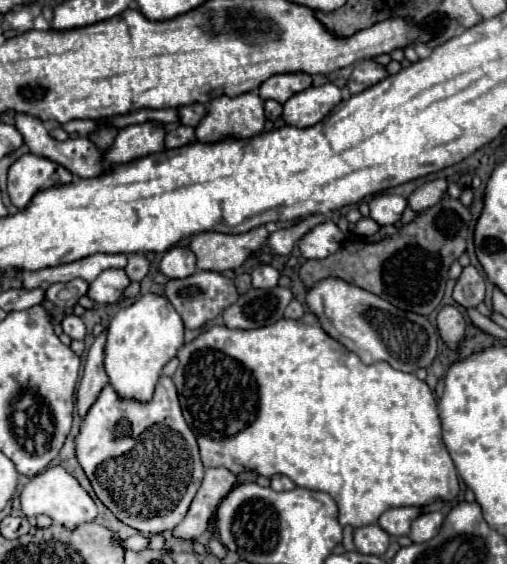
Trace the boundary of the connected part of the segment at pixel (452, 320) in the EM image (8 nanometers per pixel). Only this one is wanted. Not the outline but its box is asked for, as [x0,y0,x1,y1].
[437,305,465,349]

